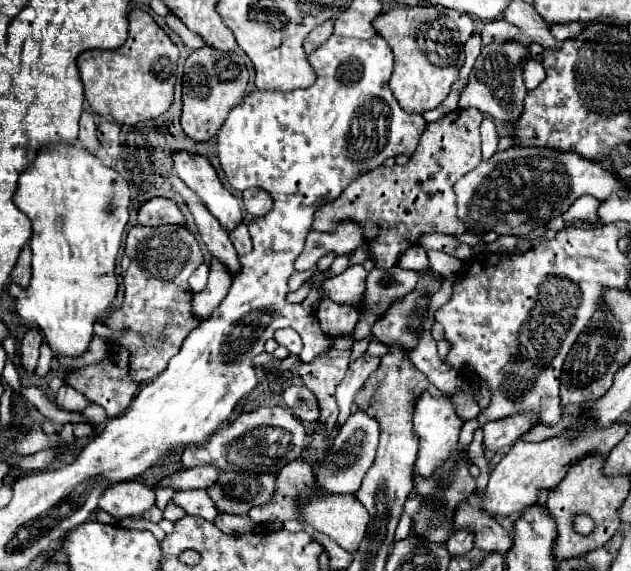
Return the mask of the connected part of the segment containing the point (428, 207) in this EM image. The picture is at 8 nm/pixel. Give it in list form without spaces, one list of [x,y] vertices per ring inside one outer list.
[[[457,109],[443,119],[429,123],[423,131],[423,139],[415,149],[411,161],[403,167],[377,167],[371,175],[361,175],[343,191],[343,199],[329,203],[327,207],[319,207],[319,215],[315,215],[313,229],[319,233],[333,231],[343,221],[353,221],[363,229],[363,237],[369,245],[369,257],[375,261],[375,267],[391,269],[399,257],[419,243],[419,237],[427,233],[445,233],[445,235],[461,235],[467,231],[465,223],[457,217],[455,193],[453,183],[463,177],[467,171],[475,169],[481,163],[481,139],[479,139],[479,125],[483,121],[483,113],[475,109]]]

